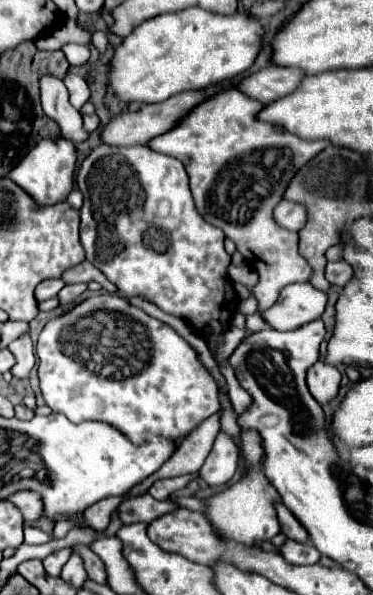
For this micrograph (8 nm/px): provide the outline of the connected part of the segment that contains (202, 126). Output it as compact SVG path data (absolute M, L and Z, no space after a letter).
M224 90L208 98L200 106L196 106L174 130L162 134L160 138L154 138L148 146L160 154L178 158L186 166L196 208L200 210L206 222L218 226L226 234L226 238L230 238L236 244L238 252L250 262L252 270L258 272L260 280L254 286L254 298L258 300L258 308L266 310L276 302L280 288L292 282L308 282L312 274L308 262L298 254L296 248L298 236L294 232L280 228L272 218L272 210L282 200L282 192L286 190L292 176L310 158L314 158L320 150L324 150L324 146L328 146L330 142L328 140L308 142L280 126L258 120L256 116L262 108L264 108L262 102L250 102L250 98L246 94L240 94L240 90Z

